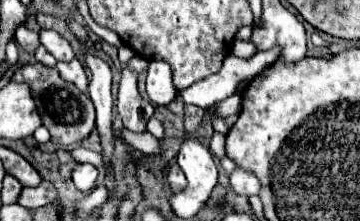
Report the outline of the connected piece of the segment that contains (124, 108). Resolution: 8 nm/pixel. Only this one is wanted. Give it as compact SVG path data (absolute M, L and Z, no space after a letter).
M135 54L129 64L121 66L123 76L119 82L119 94L117 94L117 112L123 120L123 126L129 130L142 133L145 130L147 120L155 114L155 106L147 100L143 100L137 92L137 74L147 68L147 60Z

